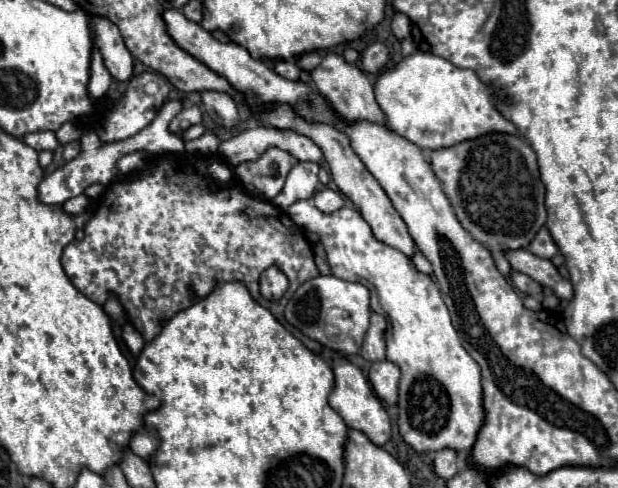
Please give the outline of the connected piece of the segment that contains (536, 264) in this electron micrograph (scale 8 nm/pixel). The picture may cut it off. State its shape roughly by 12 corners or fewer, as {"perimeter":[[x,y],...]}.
{"perimeter":[[520,248],[508,254],[514,270],[572,300],[574,288],[550,260]]}

